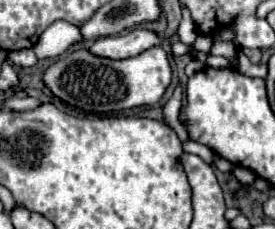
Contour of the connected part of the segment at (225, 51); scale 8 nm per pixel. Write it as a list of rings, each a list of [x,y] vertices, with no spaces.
[[[214,42],[210,50],[212,55],[224,56],[229,59],[235,68],[238,68],[237,48],[232,42]]]

